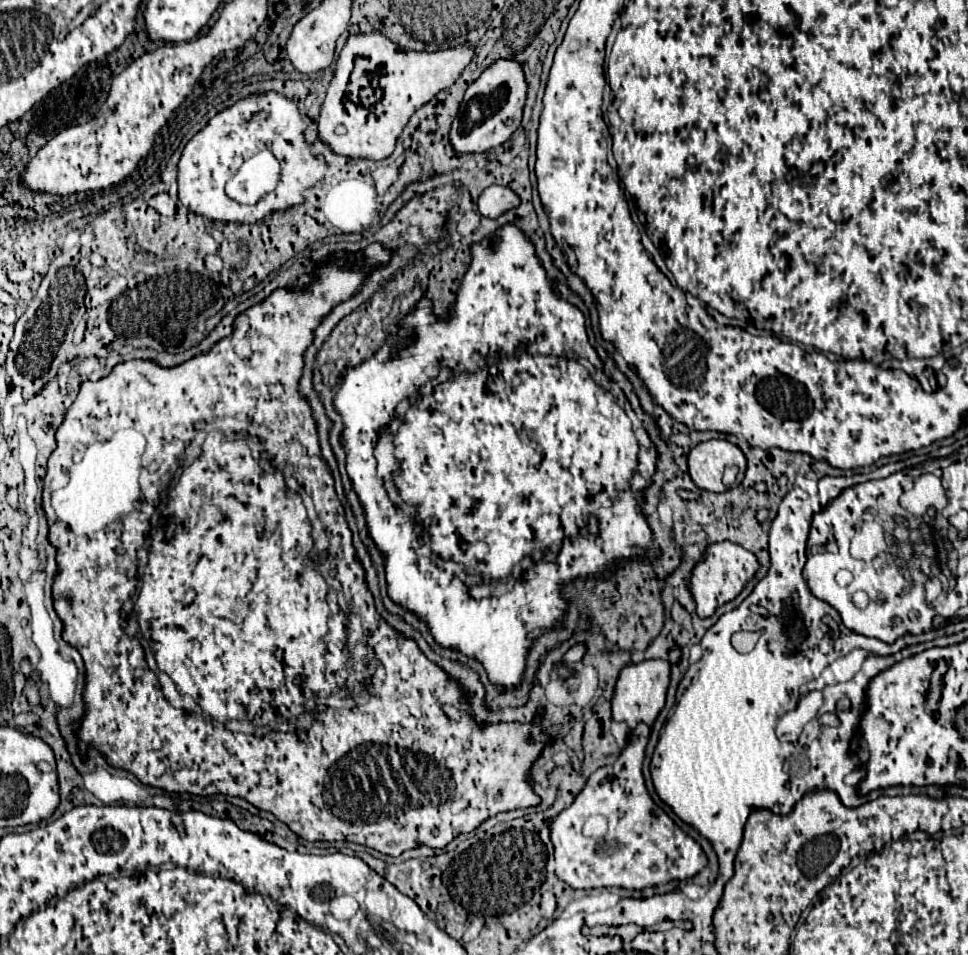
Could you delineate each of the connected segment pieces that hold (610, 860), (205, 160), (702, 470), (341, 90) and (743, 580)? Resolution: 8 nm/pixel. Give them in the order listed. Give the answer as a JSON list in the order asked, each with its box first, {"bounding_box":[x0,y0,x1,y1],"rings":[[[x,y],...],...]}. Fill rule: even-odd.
[{"bounding_box":[551,736,707,890],"rings":[[[631,736],[628,745],[621,750],[619,758],[611,766],[603,766],[595,770],[585,788],[577,794],[575,802],[565,808],[551,824],[551,840],[555,846],[555,872],[557,876],[567,882],[571,888],[603,888],[603,886],[619,886],[619,888],[631,888],[631,890],[643,890],[647,886],[659,886],[669,880],[685,880],[695,876],[707,866],[707,858],[701,850],[701,846],[689,838],[649,796],[645,788],[645,780],[641,774],[641,762],[645,759],[645,750],[648,738]],[[591,814],[603,814],[607,818],[609,830],[603,838],[595,840],[591,836],[583,834],[585,820]]]},{"bounding_box":[177,90,327,222],"rings":[[[275,90],[237,100],[233,106],[215,114],[215,118],[211,118],[207,126],[199,130],[183,148],[177,166],[181,204],[189,212],[207,216],[215,222],[263,222],[273,212],[297,206],[297,202],[303,198],[303,192],[321,182],[327,172],[325,162],[319,162],[319,156],[311,152],[311,144],[305,140],[305,128],[307,124],[303,122],[297,104]],[[265,148],[273,150],[281,160],[281,180],[275,192],[263,198],[257,206],[241,206],[227,198],[225,184],[237,174],[247,158]]]},{"bounding_box":[689,440,745,492],"rings":[[[709,440],[697,444],[689,452],[689,476],[693,478],[693,484],[699,490],[707,492],[725,492],[727,486],[723,486],[721,476],[725,466],[739,466],[739,482],[745,474],[745,456],[743,452],[727,442],[727,440]]]},{"bounding_box":[319,30,475,160],"rings":[[[375,30],[373,34],[351,34],[347,38],[347,44],[343,46],[335,74],[331,78],[331,84],[327,88],[325,102],[321,106],[321,116],[319,116],[319,136],[323,142],[331,146],[333,152],[351,156],[351,158],[369,158],[369,160],[383,160],[387,158],[399,134],[403,132],[405,124],[409,122],[411,114],[427,104],[437,92],[443,88],[451,86],[465,66],[471,62],[475,54],[475,46],[469,42],[461,42],[457,46],[451,46],[447,50],[435,50],[435,52],[401,52],[395,42],[389,42],[385,34]]]},{"bounding_box":[689,542,759,618],"rings":[[[721,542],[721,544],[707,546],[705,558],[697,562],[697,566],[691,570],[691,576],[689,576],[689,592],[693,594],[693,600],[697,604],[697,614],[701,618],[707,618],[717,610],[717,606],[733,600],[743,590],[743,586],[753,578],[757,568],[759,568],[759,562],[755,554],[751,554],[739,544]]]}]

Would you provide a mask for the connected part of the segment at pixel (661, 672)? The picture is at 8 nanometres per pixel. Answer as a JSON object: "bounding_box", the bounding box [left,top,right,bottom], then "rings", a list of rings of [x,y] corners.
{"bounding_box":[611,660,671,730],"rings":[[[643,660],[643,662],[637,662],[635,666],[627,664],[625,668],[621,668],[617,684],[615,684],[615,694],[611,700],[613,720],[625,722],[631,730],[639,722],[645,722],[647,726],[651,726],[657,714],[661,712],[661,708],[665,706],[669,676],[671,676],[671,668],[669,668],[669,662],[665,660]]]}

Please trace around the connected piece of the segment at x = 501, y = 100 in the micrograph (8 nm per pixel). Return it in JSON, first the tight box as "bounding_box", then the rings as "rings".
{"bounding_box":[451,58,527,152],"rings":[[[499,58],[467,88],[465,100],[451,126],[451,144],[457,152],[487,152],[501,146],[521,126],[523,106],[527,100],[525,72],[521,62]]]}

